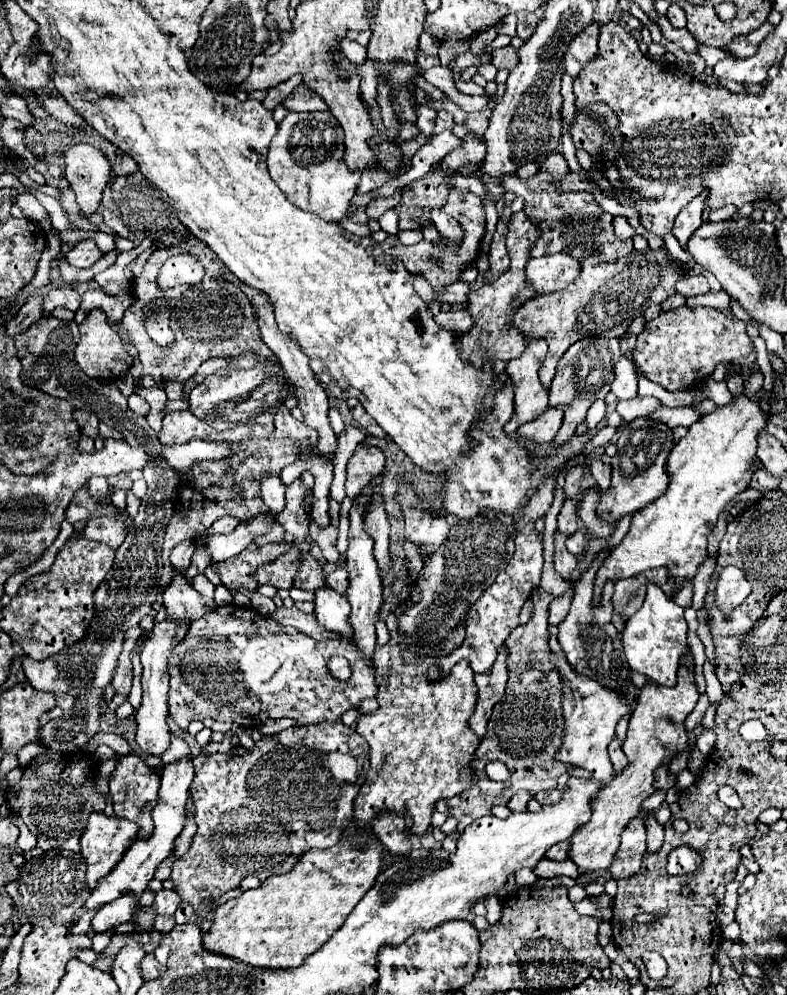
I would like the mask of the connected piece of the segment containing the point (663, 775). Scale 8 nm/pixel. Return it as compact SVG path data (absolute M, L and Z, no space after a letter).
M659 767L659 769L655 771L655 773L657 773L657 783L655 783L655 787L657 787L657 789L667 791L667 789L671 789L671 787L673 787L675 777L669 777L667 769L669 769L669 767Z

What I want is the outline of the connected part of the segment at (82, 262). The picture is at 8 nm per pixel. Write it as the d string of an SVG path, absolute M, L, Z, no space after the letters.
M85 239L85 241L79 241L67 255L67 263L73 265L73 267L79 267L79 269L89 269L95 261L101 259L101 249L95 245L93 239Z

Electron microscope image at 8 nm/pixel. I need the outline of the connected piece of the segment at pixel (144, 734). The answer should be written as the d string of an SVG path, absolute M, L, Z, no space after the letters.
M163 619L157 621L147 643L141 649L141 663L143 663L143 703L135 715L137 721L137 743L141 747L143 753L149 755L163 755L163 751L167 751L169 747L169 725L167 725L167 717L169 717L169 675L167 675L167 659L173 651L173 647L185 637L189 629L189 623L171 623L171 619Z

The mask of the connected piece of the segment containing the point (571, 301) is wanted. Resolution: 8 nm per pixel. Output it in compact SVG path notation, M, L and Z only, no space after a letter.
M665 247L657 251L633 251L629 257L611 263L601 261L601 255L587 257L581 261L581 275L563 291L555 291L555 295L535 297L517 309L513 325L519 327L519 331L529 341L543 337L549 343L549 353L539 369L541 383L547 389L555 377L557 361L575 341L583 337L621 337L633 319L641 317L647 307L661 305L667 297L677 293L675 283L687 275L687 267L675 259L667 261L667 257L669 253Z

